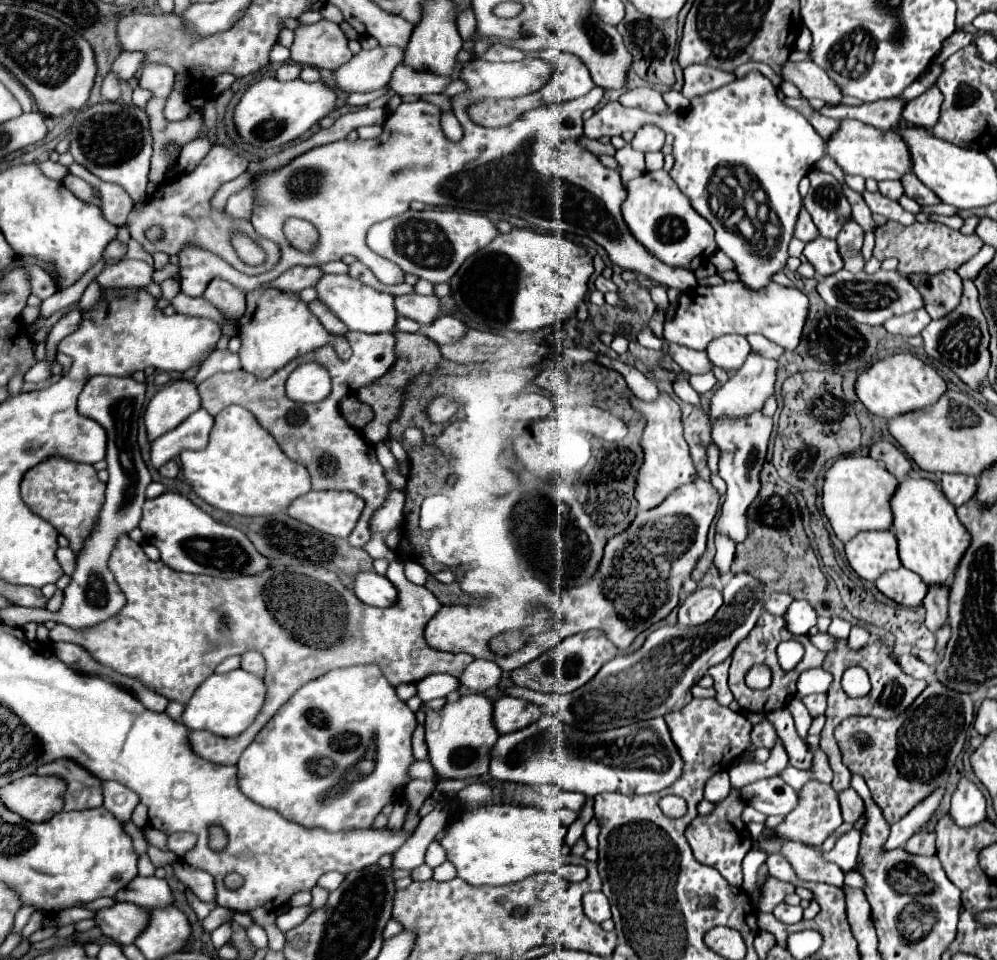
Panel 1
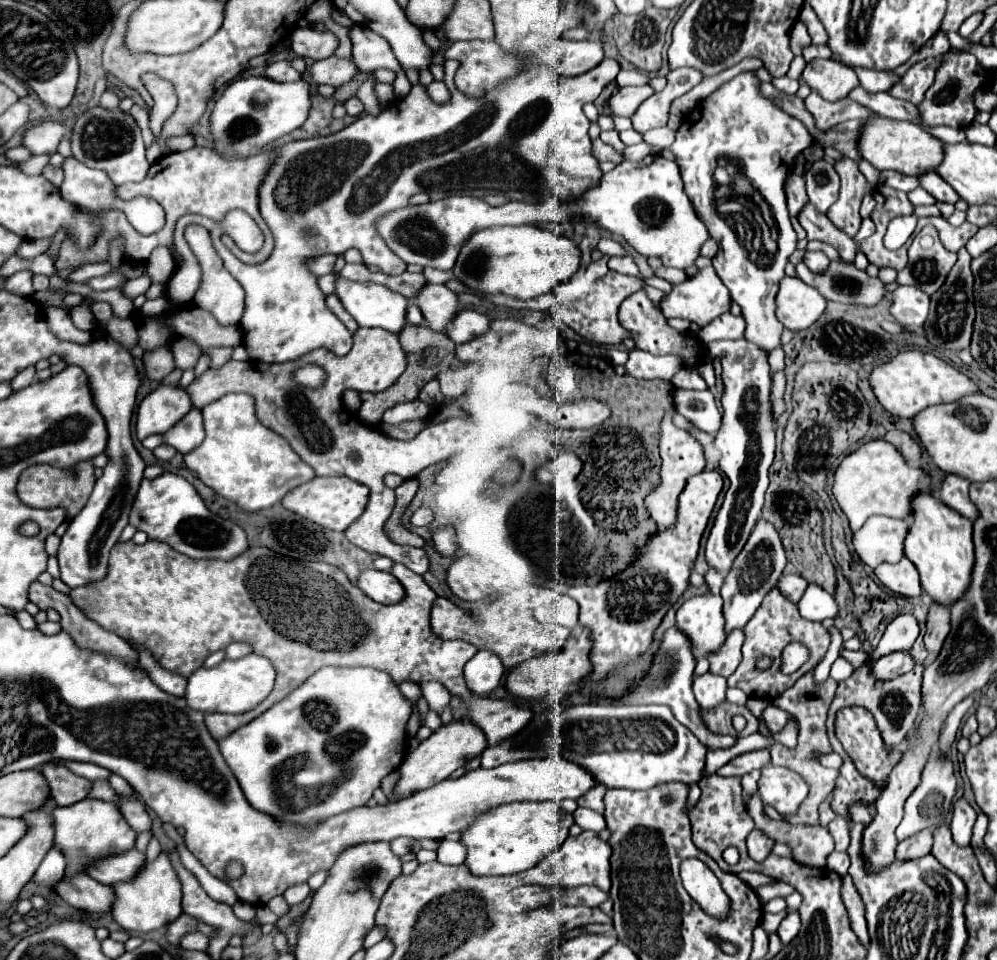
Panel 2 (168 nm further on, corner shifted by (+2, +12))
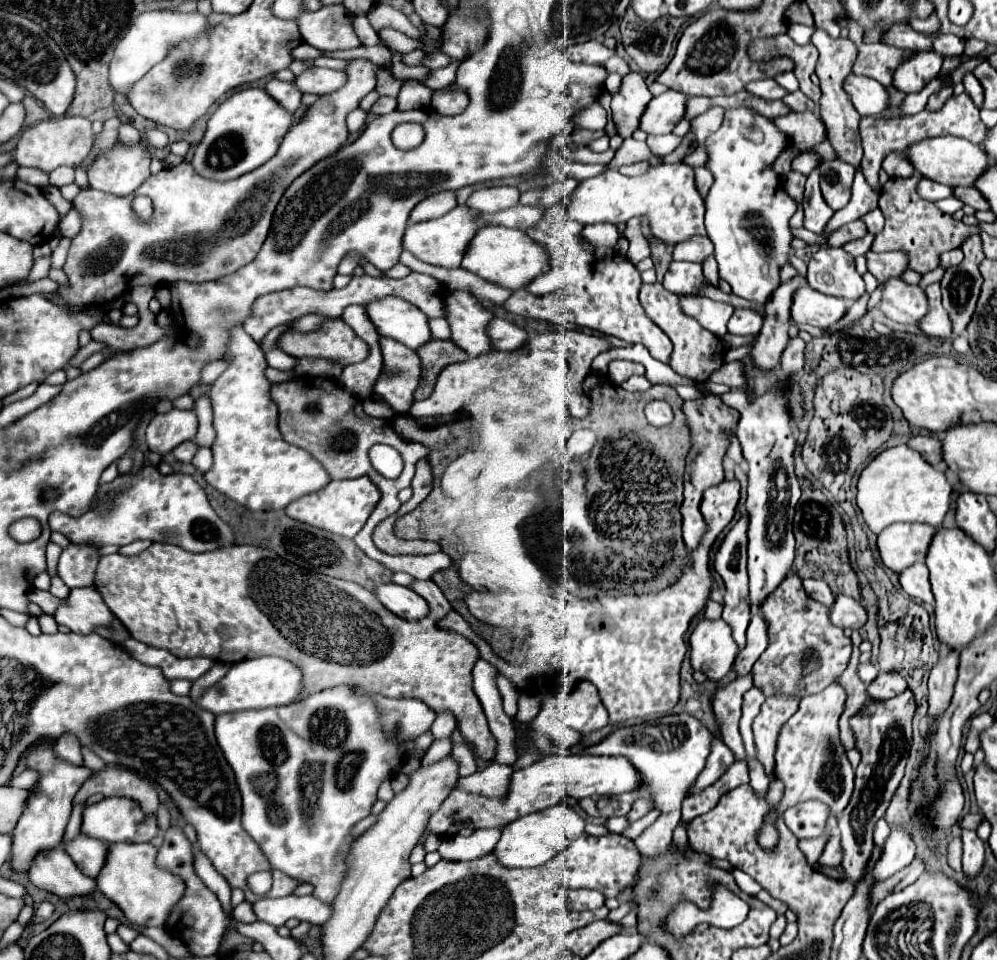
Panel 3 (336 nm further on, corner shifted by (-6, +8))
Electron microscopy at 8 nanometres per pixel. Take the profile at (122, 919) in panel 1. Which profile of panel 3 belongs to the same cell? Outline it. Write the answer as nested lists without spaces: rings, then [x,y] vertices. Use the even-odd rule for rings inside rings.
[[[62,846],[38,852],[32,860],[28,878],[34,886],[60,898],[90,894],[96,888],[96,880],[84,876],[70,860],[70,856],[66,856],[66,850]]]

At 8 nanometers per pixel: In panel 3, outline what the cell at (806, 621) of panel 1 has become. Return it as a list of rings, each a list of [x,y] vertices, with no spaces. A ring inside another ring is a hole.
[[[836,596],[836,602],[830,610],[830,618],[840,628],[860,630],[866,624],[868,614],[866,614],[866,608],[858,600],[854,600],[850,596]]]

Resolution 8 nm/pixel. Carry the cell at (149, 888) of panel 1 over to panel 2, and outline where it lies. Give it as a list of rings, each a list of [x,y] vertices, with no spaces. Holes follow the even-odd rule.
[[[132,848],[122,856],[110,856],[106,860],[98,860],[98,864],[92,864],[88,876],[98,880],[100,884],[128,882],[144,868],[144,864],[146,864],[146,856],[136,848]]]

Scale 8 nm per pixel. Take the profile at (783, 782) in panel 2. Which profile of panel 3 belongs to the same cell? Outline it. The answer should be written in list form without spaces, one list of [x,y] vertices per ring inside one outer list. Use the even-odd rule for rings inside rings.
[[[808,800],[808,802],[796,804],[794,808],[788,808],[784,812],[786,826],[798,840],[824,836],[828,816],[830,816],[830,808],[818,800]]]

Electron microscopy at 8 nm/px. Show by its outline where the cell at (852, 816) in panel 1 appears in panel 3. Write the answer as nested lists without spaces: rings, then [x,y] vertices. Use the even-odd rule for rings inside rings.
[[[884,818],[876,824],[876,830],[874,830],[874,842],[876,842],[876,846],[878,848],[882,848],[882,844],[886,842],[886,838],[888,838],[888,834],[890,834],[890,828],[888,828],[888,824],[884,822]]]

